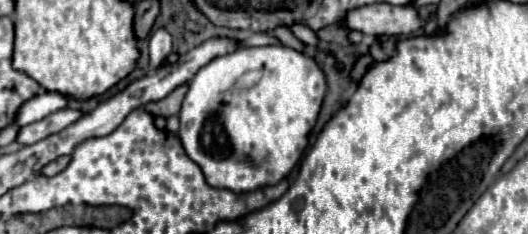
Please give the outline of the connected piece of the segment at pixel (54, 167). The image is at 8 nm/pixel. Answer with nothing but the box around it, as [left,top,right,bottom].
[41,155,71,177]

